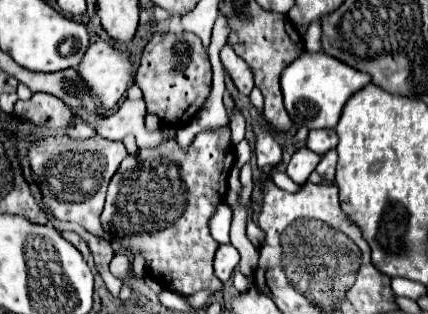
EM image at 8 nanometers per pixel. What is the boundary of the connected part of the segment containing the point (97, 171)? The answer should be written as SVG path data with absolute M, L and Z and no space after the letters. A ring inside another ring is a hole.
M68 136L44 138L36 144L30 144L30 166L36 182L40 184L44 204L52 216L66 222L76 222L94 236L112 240L100 224L100 214L104 210L106 188L110 178L120 168L120 162L128 156L122 142L104 140L102 136L74 140Z

